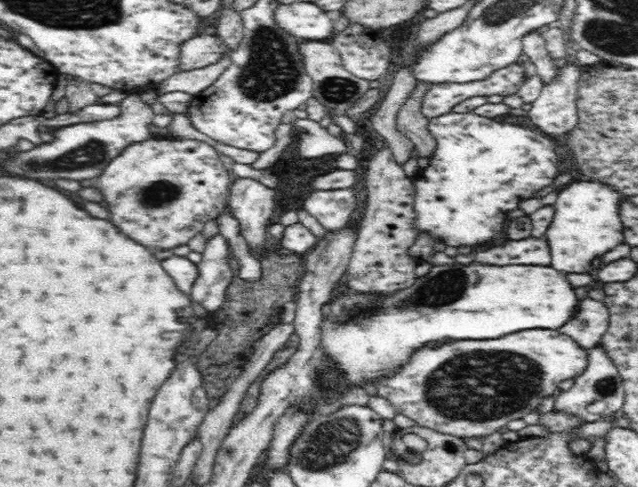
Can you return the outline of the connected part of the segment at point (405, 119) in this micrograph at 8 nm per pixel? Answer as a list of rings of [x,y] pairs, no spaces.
[[[418,80],[410,97],[396,114],[396,125],[400,133],[408,136],[414,147],[418,150],[421,162],[430,157],[436,140],[429,135],[427,128],[428,118],[422,114],[422,95],[430,89],[430,82]]]

